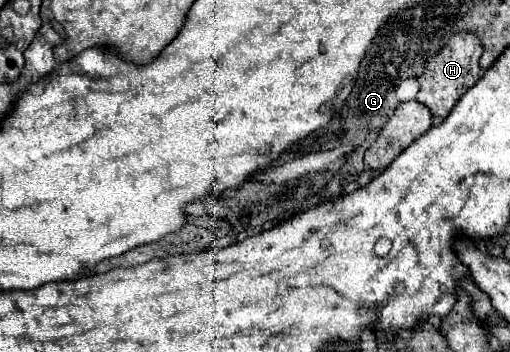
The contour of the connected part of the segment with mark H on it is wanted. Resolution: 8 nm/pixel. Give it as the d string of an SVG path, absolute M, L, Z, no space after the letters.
M466 31L456 33L440 53L436 53L434 57L428 57L424 73L418 77L420 91L416 95L416 101L426 105L432 111L432 115L446 119L450 115L452 107L456 105L456 101L462 97L462 93L466 93L470 89L470 85L474 85L474 81L478 81L480 55L482 55L482 45L476 35L466 33Z

